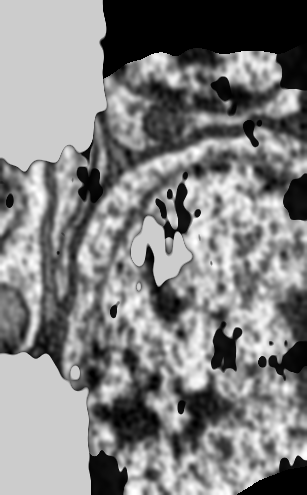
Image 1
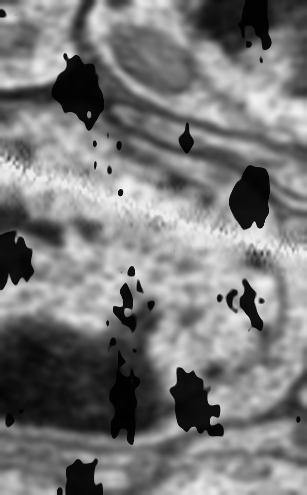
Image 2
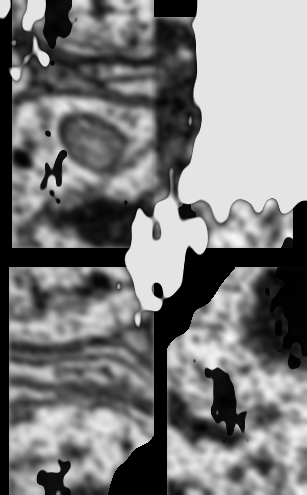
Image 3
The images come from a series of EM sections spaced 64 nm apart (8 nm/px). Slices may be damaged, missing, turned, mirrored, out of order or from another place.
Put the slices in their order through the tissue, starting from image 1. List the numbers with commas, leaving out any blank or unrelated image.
1, 2, 3

